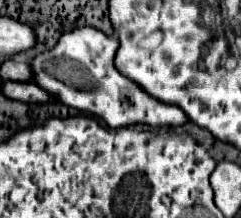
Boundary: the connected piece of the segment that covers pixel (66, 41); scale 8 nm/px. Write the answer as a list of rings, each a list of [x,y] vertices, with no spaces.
[[[79,26],[67,34],[63,34],[53,50],[37,54],[31,60],[33,82],[47,90],[57,102],[71,106],[81,112],[89,112],[93,116],[103,118],[111,128],[123,128],[131,124],[149,124],[149,126],[181,126],[187,122],[187,116],[181,108],[157,102],[157,98],[145,94],[137,82],[119,74],[113,66],[115,52],[119,48],[119,40],[103,34],[93,26]]]

